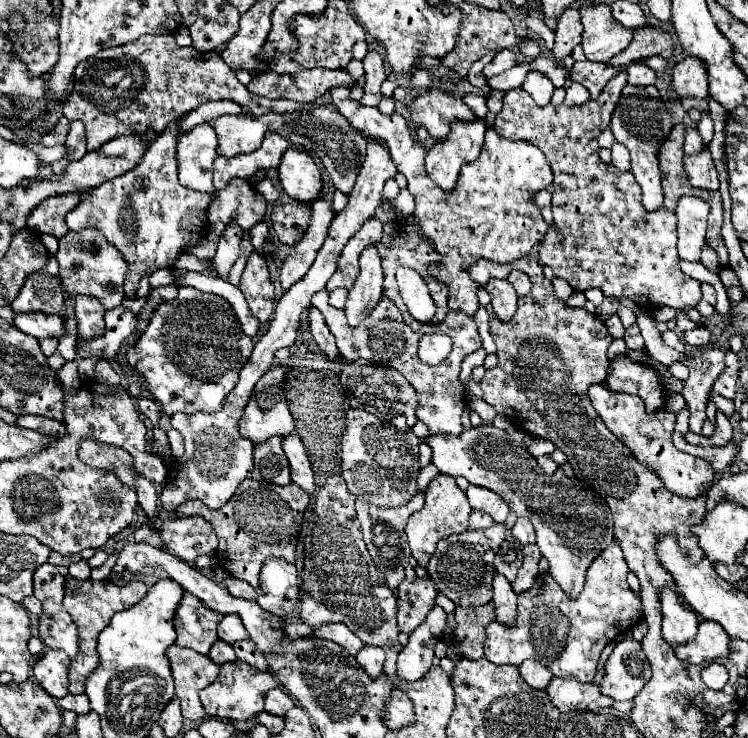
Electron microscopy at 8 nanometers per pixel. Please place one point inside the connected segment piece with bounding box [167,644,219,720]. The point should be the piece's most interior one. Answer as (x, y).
(192, 671)

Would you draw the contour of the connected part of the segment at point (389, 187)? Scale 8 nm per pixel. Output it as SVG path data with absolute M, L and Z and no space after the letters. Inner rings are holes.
M390 178L387 180L384 186L383 194L382 194L382 202L390 202L392 203L395 198L397 198L397 194L399 194L400 188L397 186L397 182L395 178Z

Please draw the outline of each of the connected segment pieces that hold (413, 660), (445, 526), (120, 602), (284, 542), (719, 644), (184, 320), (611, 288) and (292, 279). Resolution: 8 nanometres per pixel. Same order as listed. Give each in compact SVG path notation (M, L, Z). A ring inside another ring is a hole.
M441 606L431 608L425 622L409 634L407 646L399 652L397 682L415 682L427 674L433 664L433 648L443 638L447 626L447 612Z
M439 474L435 476L429 486L427 486L427 496L425 496L425 506L409 516L409 522L405 526L405 534L407 534L407 542L411 548L413 558L417 560L419 566L427 566L431 554L435 552L435 546L441 538L449 538L451 534L459 534L463 530L467 530L467 520L471 514L471 506L467 502L465 492L455 484L455 478L447 476L447 474Z
M65 576L65 610L73 616L73 622L79 626L79 654L71 660L69 668L69 694L83 694L85 680L97 668L97 636L109 626L109 620L115 612L121 612L133 604L137 604L147 594L147 584L143 582L127 582L123 586L111 584L109 580L93 582L89 580L75 580L73 576Z
M247 478L239 484L235 496L227 504L223 504L223 508L211 510L201 500L191 500L191 502L183 502L175 510L175 514L177 516L199 514L207 522L211 522L219 538L219 548L217 548L219 566L227 570L231 576L249 582L253 588L259 588L259 572L269 556L295 562L295 546L299 540L303 514L309 502L311 502L309 496L295 484L275 486Z
M701 620L699 632L691 644L677 646L675 654L683 662L691 664L707 664L715 658L727 658L731 654L731 636L723 632L721 624L715 624L713 620Z
M181 286L179 296L175 300L165 302L153 312L147 332L127 350L127 364L145 378L147 390L161 404L161 410L165 414L175 414L175 412L193 414L197 410L217 412L219 408L223 408L227 392L235 388L239 372L247 362L247 358L251 356L251 350L253 342L247 334L243 334L241 324L227 300L215 294L199 292L191 286Z
M623 70L615 78L607 82L601 96L597 100L587 102L587 112L579 118L579 106L575 110L575 122L579 128L573 128L573 112L571 118L567 118L567 106L537 106L523 88L513 88L503 98L503 108L495 118L495 132L503 138L523 138L537 148L543 150L547 156L553 174L555 174L555 190L553 190L553 226L547 230L543 238L543 246L539 246L539 258L541 264L551 266L557 278L563 278L571 284L573 290L587 290L587 288L599 288L605 296L613 298L629 298L637 302L641 308L653 308L653 306L671 306L675 310L681 310L685 306L695 308L701 300L701 282L689 278L679 268L679 254L677 254L677 220L675 214L659 208L659 212L651 212L643 206L643 192L639 184L635 184L635 176L631 172L621 172L599 158L599 134L609 128L611 112L617 105L621 96L621 90L627 84L627 72Z
M323 198L315 200L311 204L311 208L313 208L313 216L311 216L311 222L309 222L309 228L307 228L303 240L295 244L293 252L283 262L281 276L279 276L281 292L287 292L295 282L299 282L307 274L307 270L311 268L311 264L315 260L317 250L321 248L321 244L327 236L329 222L333 220L333 208Z

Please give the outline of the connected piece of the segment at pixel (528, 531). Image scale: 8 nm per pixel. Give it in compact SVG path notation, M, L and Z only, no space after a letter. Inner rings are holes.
M517 518L513 526L513 538L517 538L523 546L535 544L535 528L527 518Z

